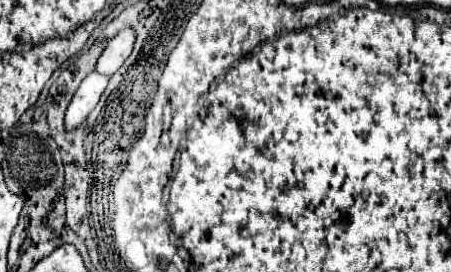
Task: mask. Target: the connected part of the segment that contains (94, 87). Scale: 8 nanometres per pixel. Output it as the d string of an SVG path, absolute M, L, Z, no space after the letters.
M92 71L84 77L84 81L76 89L74 99L66 111L66 127L68 129L76 129L88 117L88 113L96 107L98 99L102 97L108 81L110 81L110 77L100 75L98 71Z

